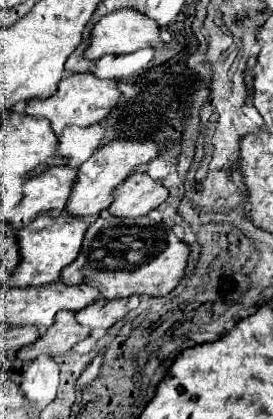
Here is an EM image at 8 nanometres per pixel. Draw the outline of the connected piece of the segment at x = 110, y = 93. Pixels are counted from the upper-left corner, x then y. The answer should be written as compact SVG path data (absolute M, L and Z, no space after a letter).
M75 73L69 75L65 79L59 81L57 93L49 99L37 99L37 101L29 101L25 113L31 117L43 117L47 121L51 121L51 127L57 135L63 133L63 127L67 125L79 125L79 127L89 127L93 123L103 121L119 103L121 99L121 91L119 91L119 83L113 79L99 79L93 73Z

